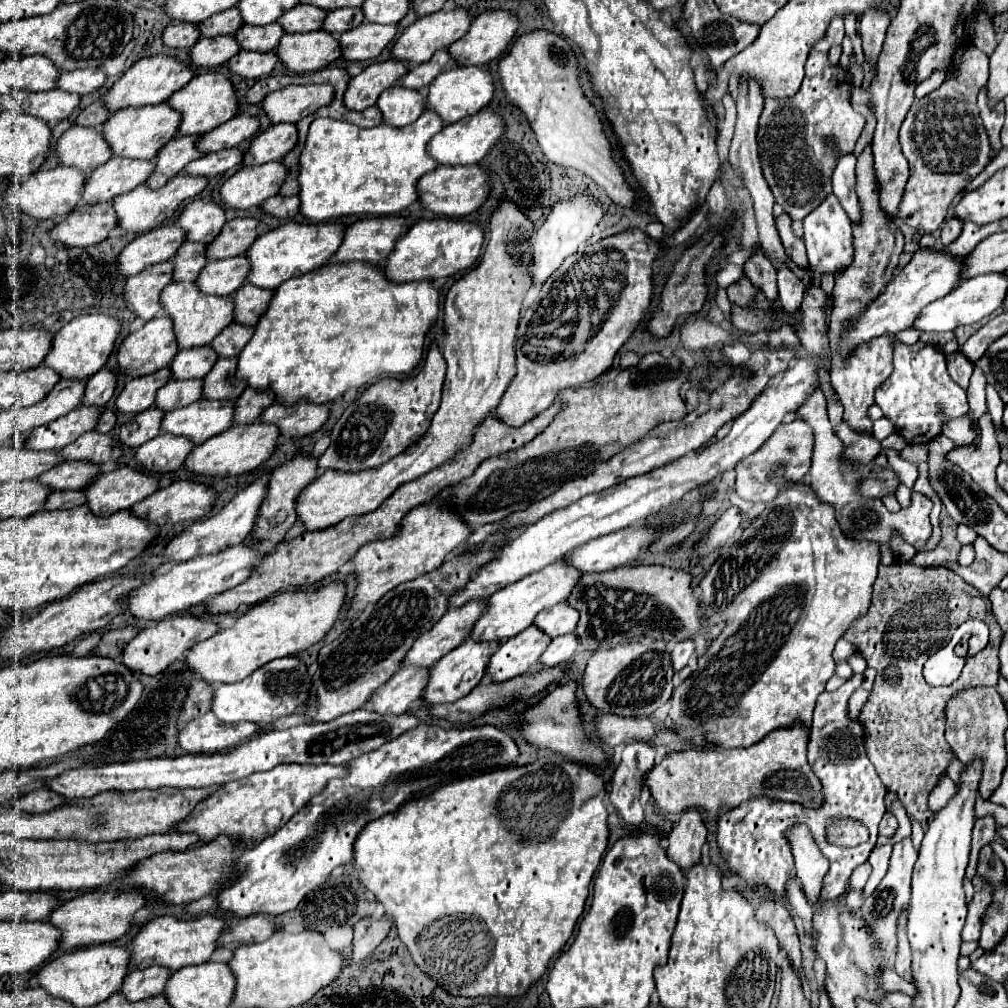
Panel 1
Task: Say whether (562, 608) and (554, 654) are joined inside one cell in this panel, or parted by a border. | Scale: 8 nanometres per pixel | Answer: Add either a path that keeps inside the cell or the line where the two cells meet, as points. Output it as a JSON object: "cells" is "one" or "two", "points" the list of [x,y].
{"cells":"two","points":[[551,638],[557,638],[560,636],[568,635],[569,633],[574,633]]}

